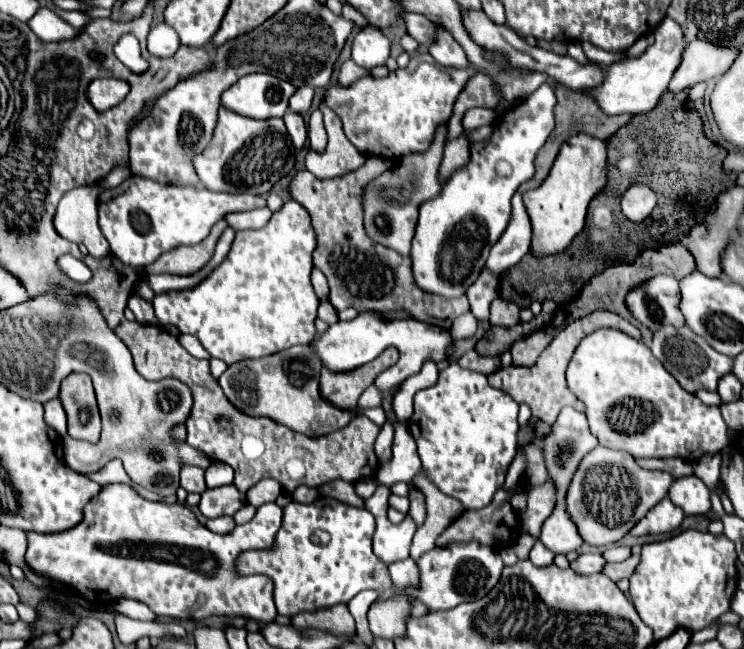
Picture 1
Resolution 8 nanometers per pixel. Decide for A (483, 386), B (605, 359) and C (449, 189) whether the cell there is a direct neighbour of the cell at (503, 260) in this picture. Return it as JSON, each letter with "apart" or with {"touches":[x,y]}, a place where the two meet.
{"A":"apart","B":"apart","C":{"touches":[503,231]}}

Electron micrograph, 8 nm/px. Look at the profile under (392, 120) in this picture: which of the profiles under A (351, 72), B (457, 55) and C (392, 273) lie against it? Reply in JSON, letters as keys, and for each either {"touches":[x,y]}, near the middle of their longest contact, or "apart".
{"A":{"touches":[353,81]},"B":{"touches":[456,66]},"C":{"touches":[383,157]}}

